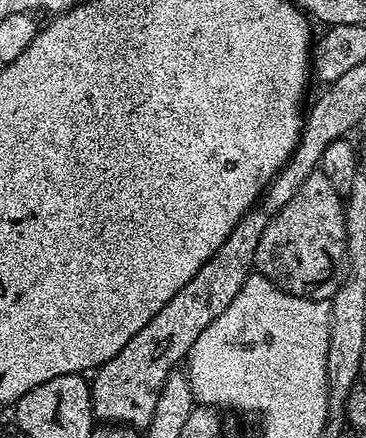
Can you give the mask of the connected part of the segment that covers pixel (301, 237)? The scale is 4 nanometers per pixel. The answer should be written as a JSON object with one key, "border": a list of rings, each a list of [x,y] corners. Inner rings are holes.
{"border":[[[321,169],[314,170],[308,180],[300,184],[296,196],[292,196],[292,200],[288,200],[288,204],[271,217],[268,228],[264,228],[264,236],[260,236],[260,244],[256,248],[254,265],[257,273],[263,274],[269,282],[275,282],[288,294],[329,300],[334,297],[336,275],[345,257],[346,211],[343,195],[332,188],[332,180],[328,180]]]}

